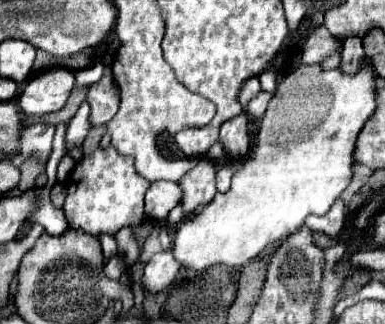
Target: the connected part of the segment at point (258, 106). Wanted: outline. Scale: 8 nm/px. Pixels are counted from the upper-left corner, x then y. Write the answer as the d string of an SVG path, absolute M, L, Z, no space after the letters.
M261 91L255 99L251 99L251 101L249 101L249 105L247 105L247 109L245 109L245 111L247 111L251 117L261 117L261 115L265 113L265 109L267 109L267 105L269 105L271 97L273 97L273 93Z

